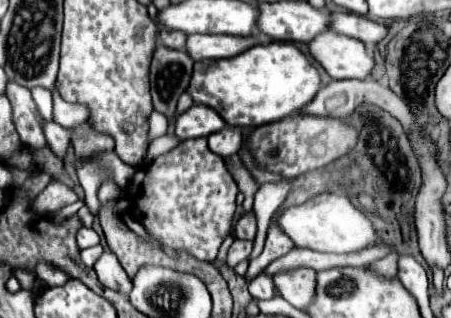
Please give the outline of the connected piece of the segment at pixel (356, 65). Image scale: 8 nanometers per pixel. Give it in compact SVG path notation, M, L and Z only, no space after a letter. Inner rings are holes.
M334 30L322 32L316 40L310 40L308 50L330 78L364 80L374 68L374 58L360 40L336 34Z

